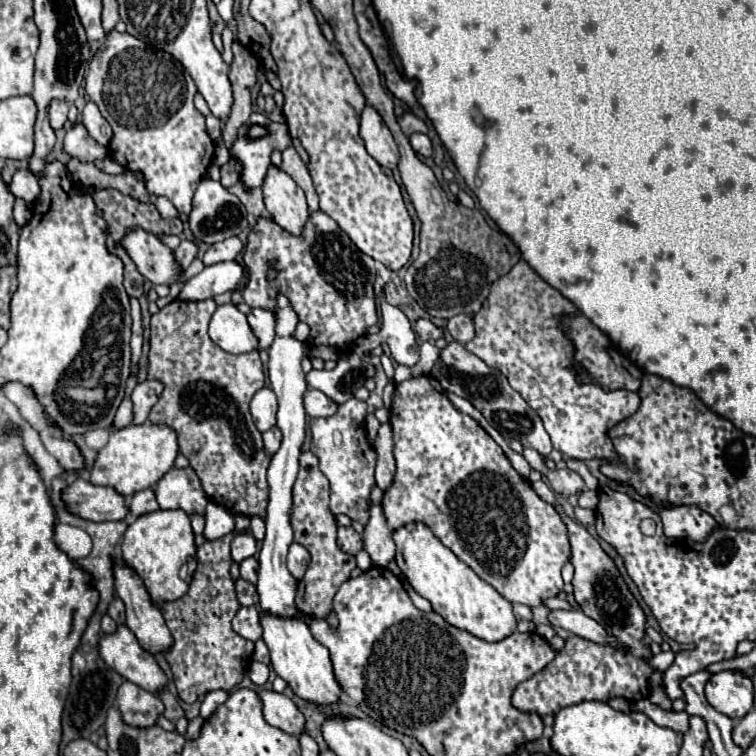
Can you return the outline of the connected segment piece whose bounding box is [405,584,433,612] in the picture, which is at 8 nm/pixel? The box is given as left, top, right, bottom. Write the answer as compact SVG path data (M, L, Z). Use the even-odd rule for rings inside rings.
M405 584L405 588L407 588L407 594L409 594L409 598L411 598L411 602L421 610L421 612L433 612L433 608L431 608L431 602L427 600L427 598L423 598L421 594L417 594L409 584Z

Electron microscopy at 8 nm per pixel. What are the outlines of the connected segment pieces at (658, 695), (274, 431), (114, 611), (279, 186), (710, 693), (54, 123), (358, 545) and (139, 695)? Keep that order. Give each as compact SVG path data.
M653 672L649 678L649 700L665 710L671 710L671 700L665 696L663 686L661 686L661 674Z
M271 428L267 432L263 432L263 444L265 444L265 452L271 456L279 450L281 446L281 430L279 428Z
M115 598L111 604L109 604L109 612L107 612L117 624L125 624L125 606L119 598Z
M271 166L263 182L263 196L265 208L271 212L273 222L293 236L303 236L309 220L309 206L295 180L283 170Z
M721 670L705 684L709 704L733 720L741 720L753 706L753 682L741 670Z
M53 100L51 108L49 108L49 118L51 118L51 128L59 130L63 128L63 124L67 122L67 112L69 112L69 104L61 102L61 100Z
M351 526L339 528L339 534L337 534L337 546L339 546L343 552L355 556L359 550L363 550L363 538L361 538Z
M123 682L117 694L117 708L123 716L123 722L133 728L155 726L157 718L165 710L159 696L153 696L131 682Z

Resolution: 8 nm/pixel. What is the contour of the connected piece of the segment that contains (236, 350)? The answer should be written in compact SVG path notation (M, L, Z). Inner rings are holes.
M235 304L217 306L209 324L209 336L229 354L245 354L259 348L259 340L253 334L247 316L239 312Z

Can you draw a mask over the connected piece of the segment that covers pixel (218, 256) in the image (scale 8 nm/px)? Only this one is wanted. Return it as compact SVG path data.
M231 236L231 238L223 240L223 242L213 244L213 246L205 252L203 262L205 262L205 266L211 266L211 264L217 264L217 262L233 260L233 258L237 258L237 256L243 252L243 248L245 248L245 244L243 244L237 236Z

